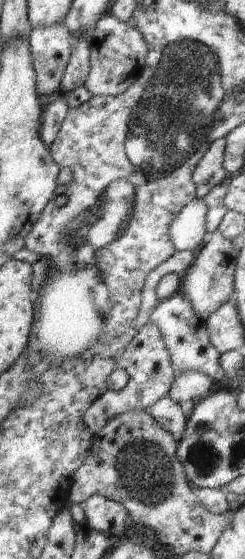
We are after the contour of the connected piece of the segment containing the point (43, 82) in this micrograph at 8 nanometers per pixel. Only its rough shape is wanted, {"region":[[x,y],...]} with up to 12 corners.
{"region":[[61,22],[30,34],[42,102],[60,94],[73,39]]}

